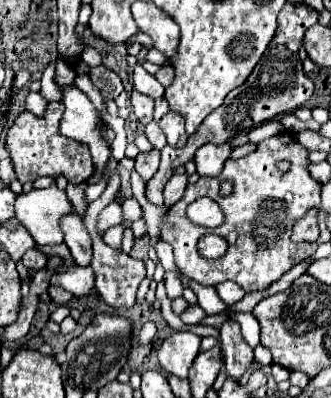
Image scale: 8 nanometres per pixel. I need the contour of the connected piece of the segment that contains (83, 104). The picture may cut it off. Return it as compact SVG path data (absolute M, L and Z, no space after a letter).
M62 87L66 111L60 121L60 133L90 147L96 171L102 171L110 157L110 145L102 137L102 119L90 99L78 87Z

